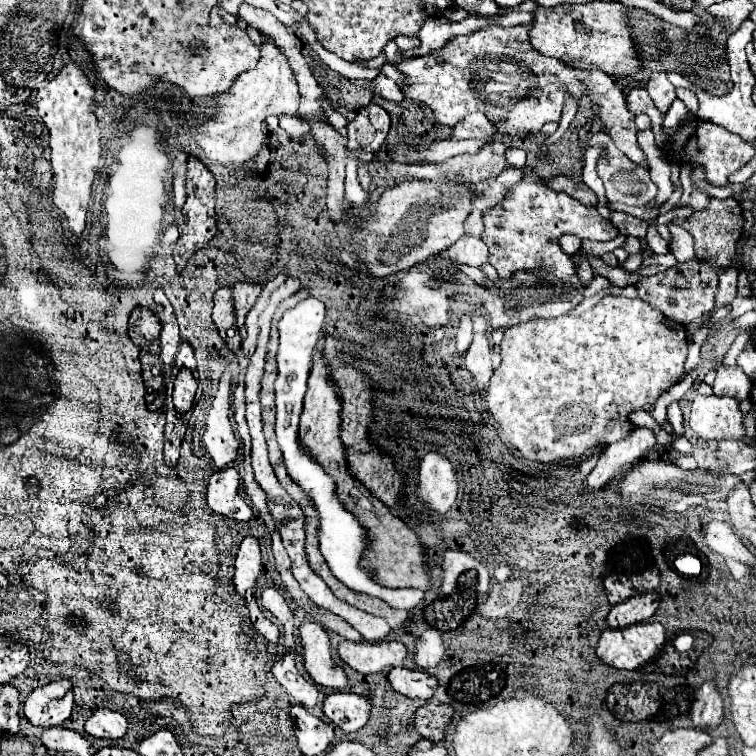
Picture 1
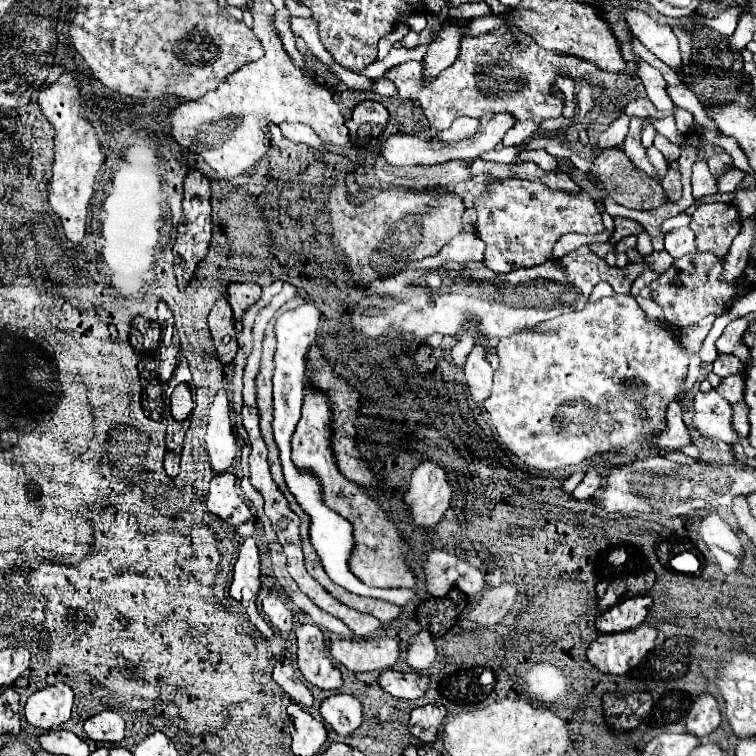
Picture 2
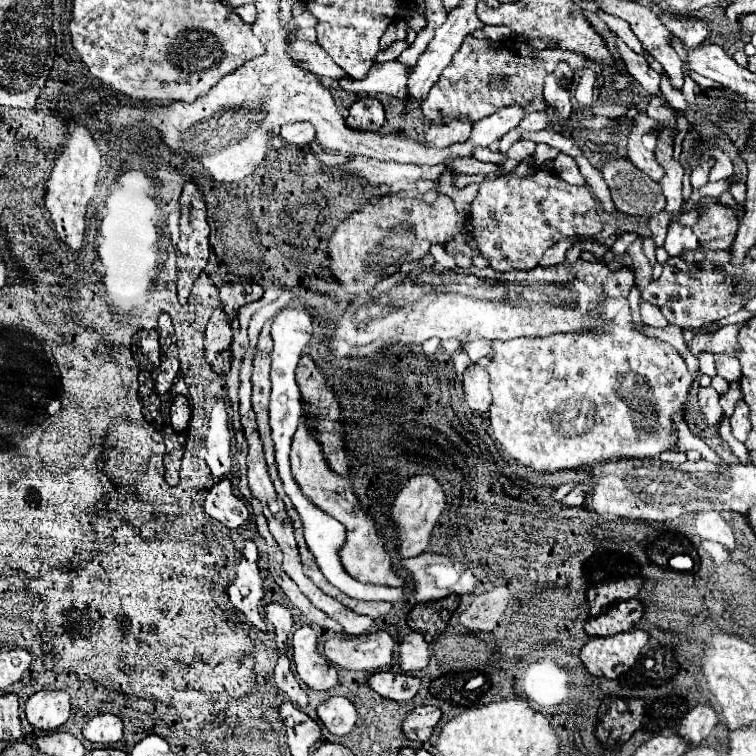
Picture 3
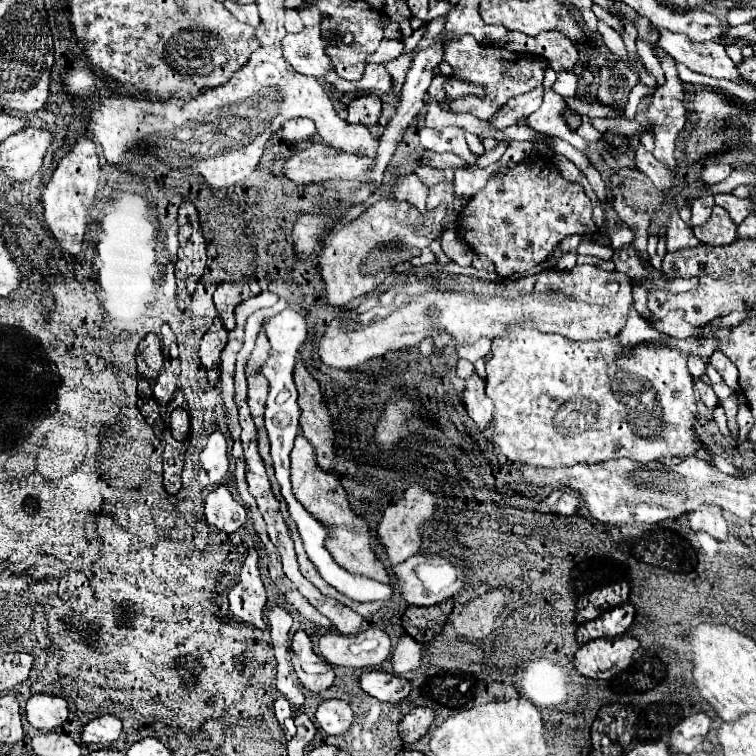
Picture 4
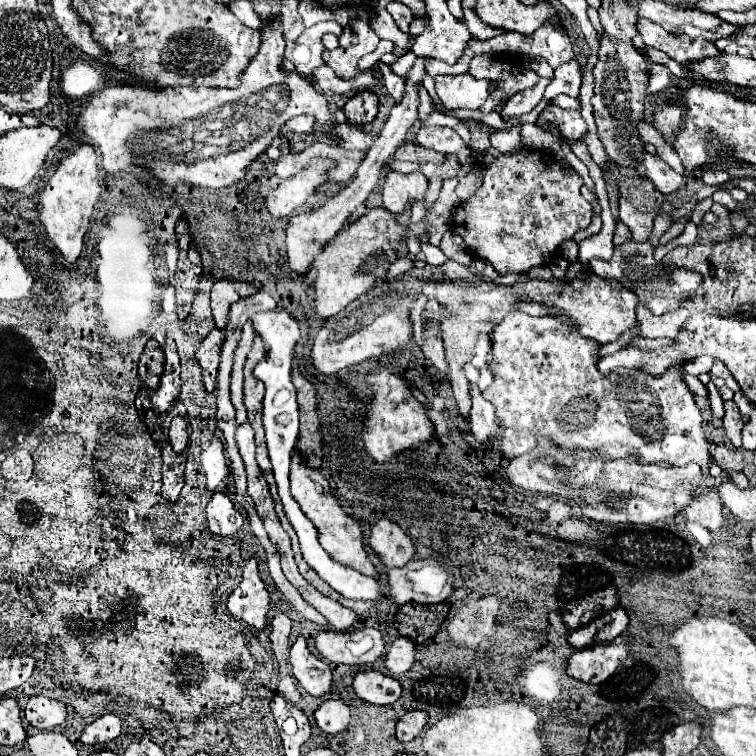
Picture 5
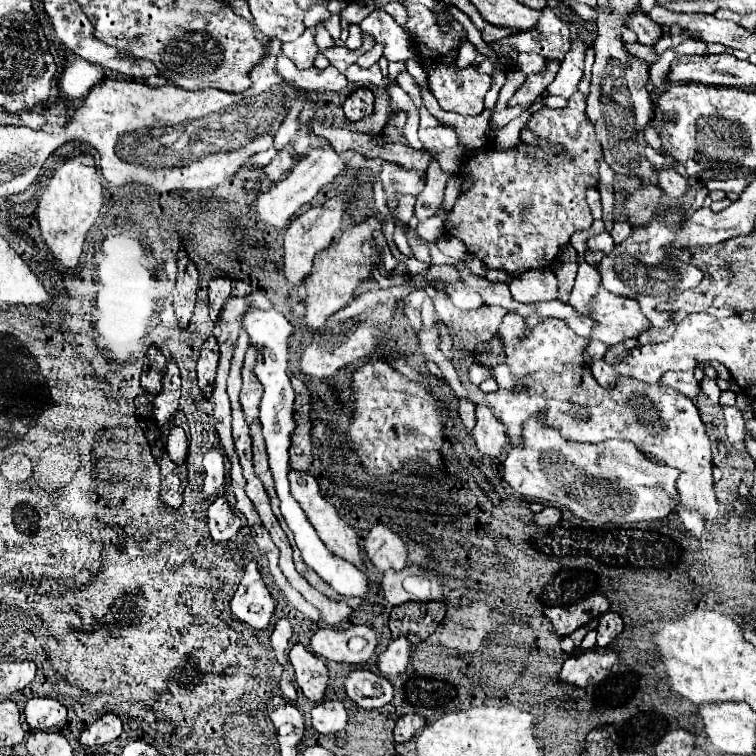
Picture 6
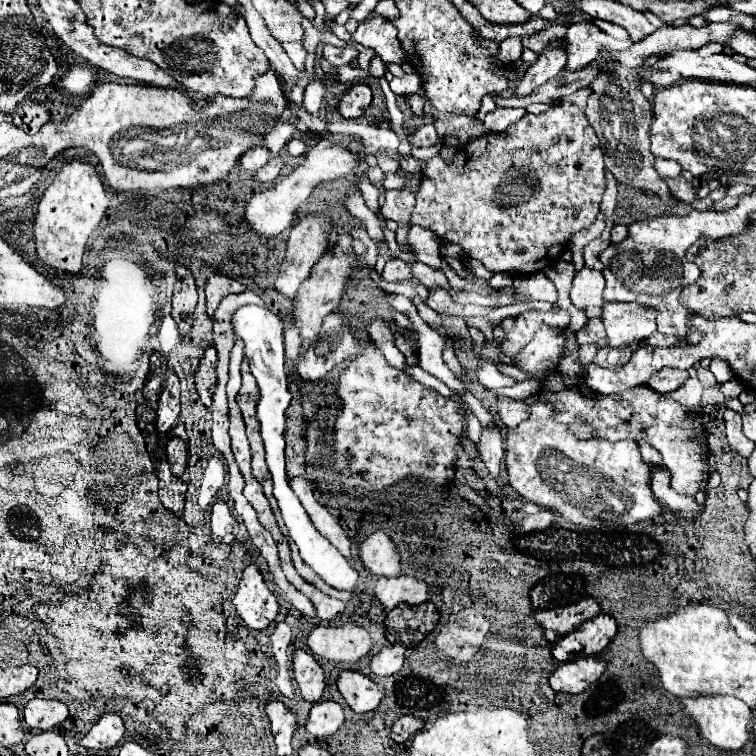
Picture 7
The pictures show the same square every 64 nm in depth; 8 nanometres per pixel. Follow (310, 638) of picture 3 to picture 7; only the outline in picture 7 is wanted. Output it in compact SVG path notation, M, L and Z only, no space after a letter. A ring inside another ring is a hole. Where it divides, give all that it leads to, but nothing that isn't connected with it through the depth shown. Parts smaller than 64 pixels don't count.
M298 650L294 654L294 678L300 688L300 694L306 702L318 702L324 692L324 670L320 664L306 654L304 650Z

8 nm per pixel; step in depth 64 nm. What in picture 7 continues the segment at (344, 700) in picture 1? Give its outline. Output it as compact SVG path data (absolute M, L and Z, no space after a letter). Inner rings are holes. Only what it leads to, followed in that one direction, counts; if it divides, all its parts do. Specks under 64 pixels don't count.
M322 700L312 706L306 720L306 732L310 732L316 738L326 738L332 736L342 722L344 722L342 706L332 700Z

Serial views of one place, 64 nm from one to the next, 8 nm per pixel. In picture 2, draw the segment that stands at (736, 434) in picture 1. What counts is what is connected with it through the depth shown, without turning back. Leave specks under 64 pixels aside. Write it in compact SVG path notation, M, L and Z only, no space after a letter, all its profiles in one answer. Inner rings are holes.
M715 389L710 392L698 392L693 408L693 424L700 434L718 438L728 444L740 442L744 448L748 446L748 438L740 438L732 430L732 408Z

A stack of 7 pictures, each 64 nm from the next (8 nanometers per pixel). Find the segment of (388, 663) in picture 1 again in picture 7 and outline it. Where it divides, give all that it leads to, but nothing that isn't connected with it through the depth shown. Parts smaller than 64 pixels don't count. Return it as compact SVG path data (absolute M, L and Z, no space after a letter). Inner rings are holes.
M316 626L306 638L312 654L332 662L358 662L372 648L372 638L362 626Z

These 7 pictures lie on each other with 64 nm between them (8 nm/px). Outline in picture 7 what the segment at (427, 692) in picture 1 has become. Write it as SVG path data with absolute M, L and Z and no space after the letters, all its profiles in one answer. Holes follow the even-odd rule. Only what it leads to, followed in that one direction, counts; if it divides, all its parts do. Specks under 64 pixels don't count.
M342 670L336 678L336 686L350 710L358 714L374 710L384 696L382 690L368 676L352 670Z

